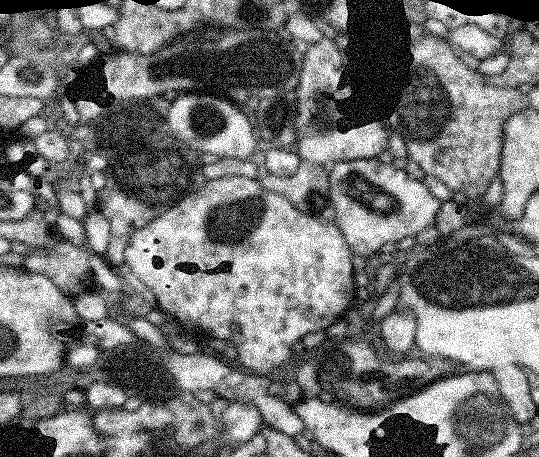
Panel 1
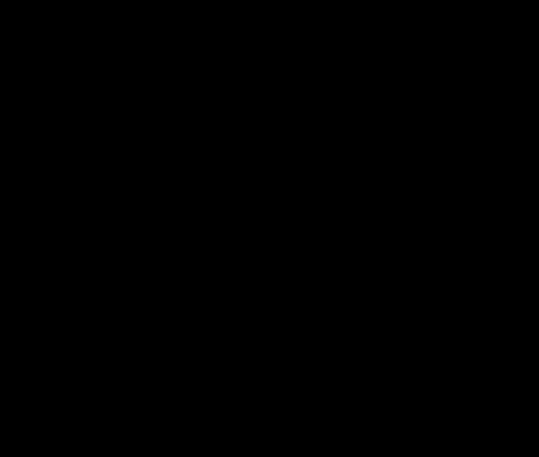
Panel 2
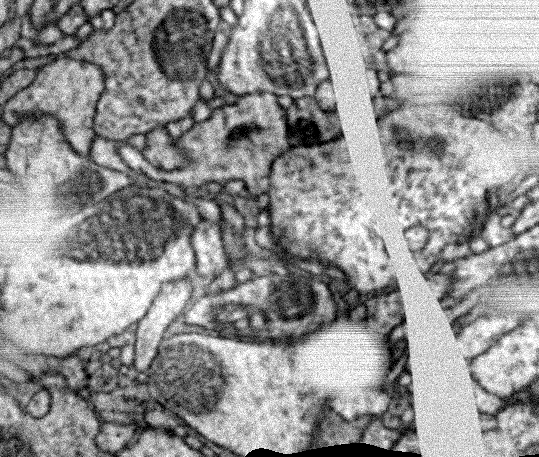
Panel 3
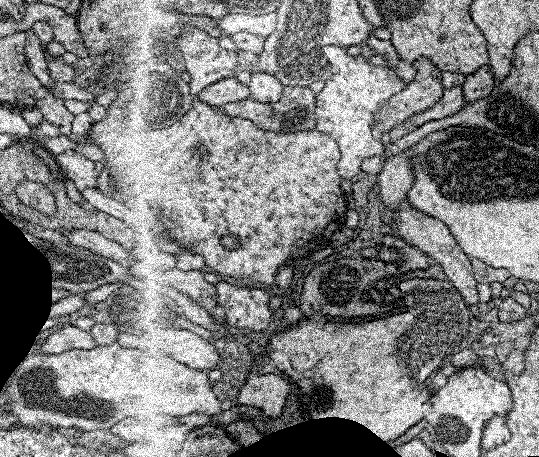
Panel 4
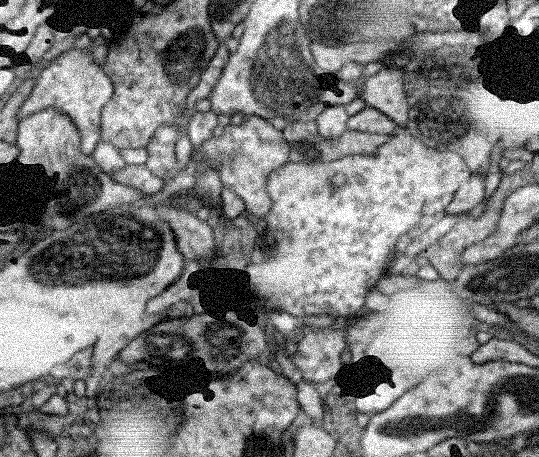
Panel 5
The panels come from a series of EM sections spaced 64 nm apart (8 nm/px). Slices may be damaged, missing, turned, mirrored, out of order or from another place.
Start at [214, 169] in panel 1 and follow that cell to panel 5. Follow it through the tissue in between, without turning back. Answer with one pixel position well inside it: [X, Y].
[370, 120]

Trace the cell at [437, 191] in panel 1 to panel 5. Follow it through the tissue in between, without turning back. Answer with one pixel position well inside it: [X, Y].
[183, 150]

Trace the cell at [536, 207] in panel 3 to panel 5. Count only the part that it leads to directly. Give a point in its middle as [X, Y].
[523, 208]

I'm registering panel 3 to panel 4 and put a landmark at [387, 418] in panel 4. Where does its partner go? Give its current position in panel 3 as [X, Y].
[250, 441]

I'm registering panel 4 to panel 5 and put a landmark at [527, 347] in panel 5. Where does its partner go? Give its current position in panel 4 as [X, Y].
[42, 338]

